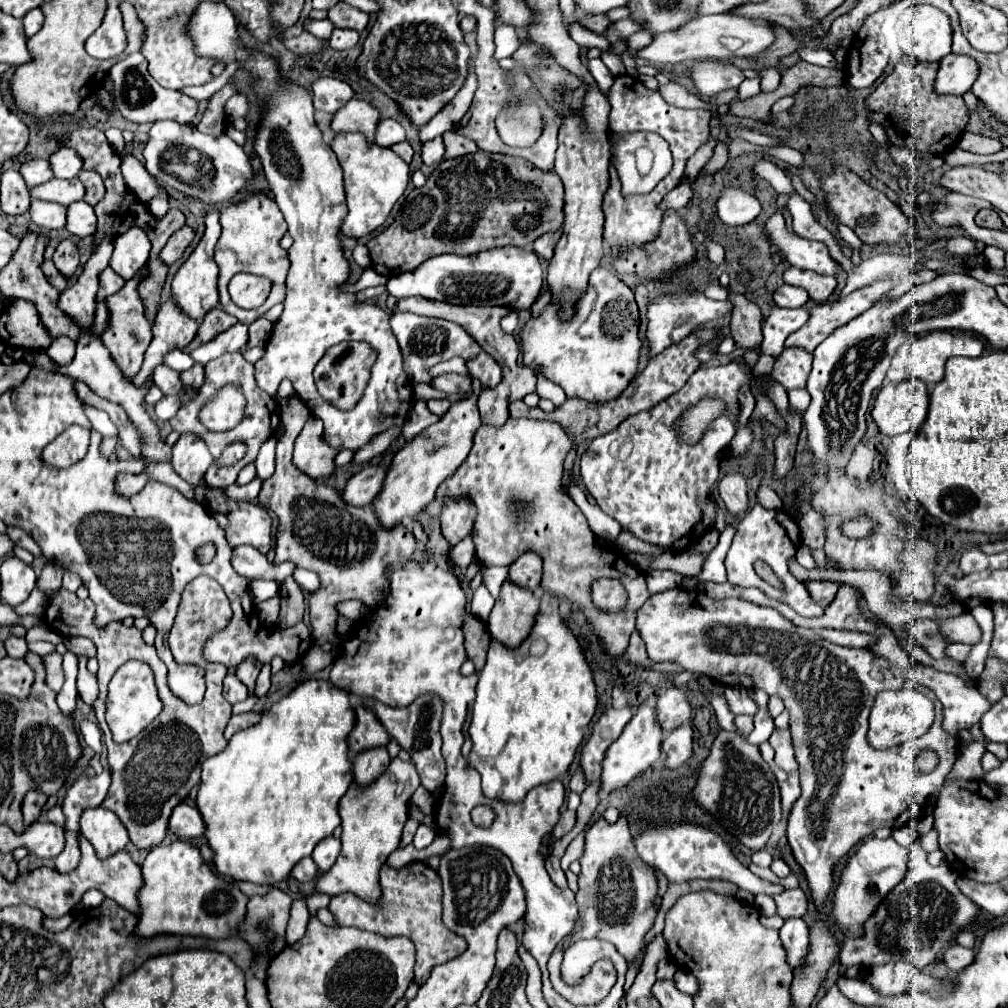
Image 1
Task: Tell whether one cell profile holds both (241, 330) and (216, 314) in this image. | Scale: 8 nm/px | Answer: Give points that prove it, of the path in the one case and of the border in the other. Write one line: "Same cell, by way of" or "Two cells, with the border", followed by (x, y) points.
Two cells, with the border (189, 354), (238, 322)

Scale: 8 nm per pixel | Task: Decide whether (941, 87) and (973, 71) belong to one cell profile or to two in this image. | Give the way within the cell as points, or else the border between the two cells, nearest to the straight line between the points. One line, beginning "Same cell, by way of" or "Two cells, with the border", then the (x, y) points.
Same cell, by way of (958, 79)

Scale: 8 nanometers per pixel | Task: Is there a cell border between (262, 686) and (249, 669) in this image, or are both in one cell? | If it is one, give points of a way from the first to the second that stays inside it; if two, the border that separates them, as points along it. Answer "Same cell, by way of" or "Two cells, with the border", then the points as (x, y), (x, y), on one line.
Two cells, with the border (254, 694), (255, 681), (259, 676), (262, 664)

